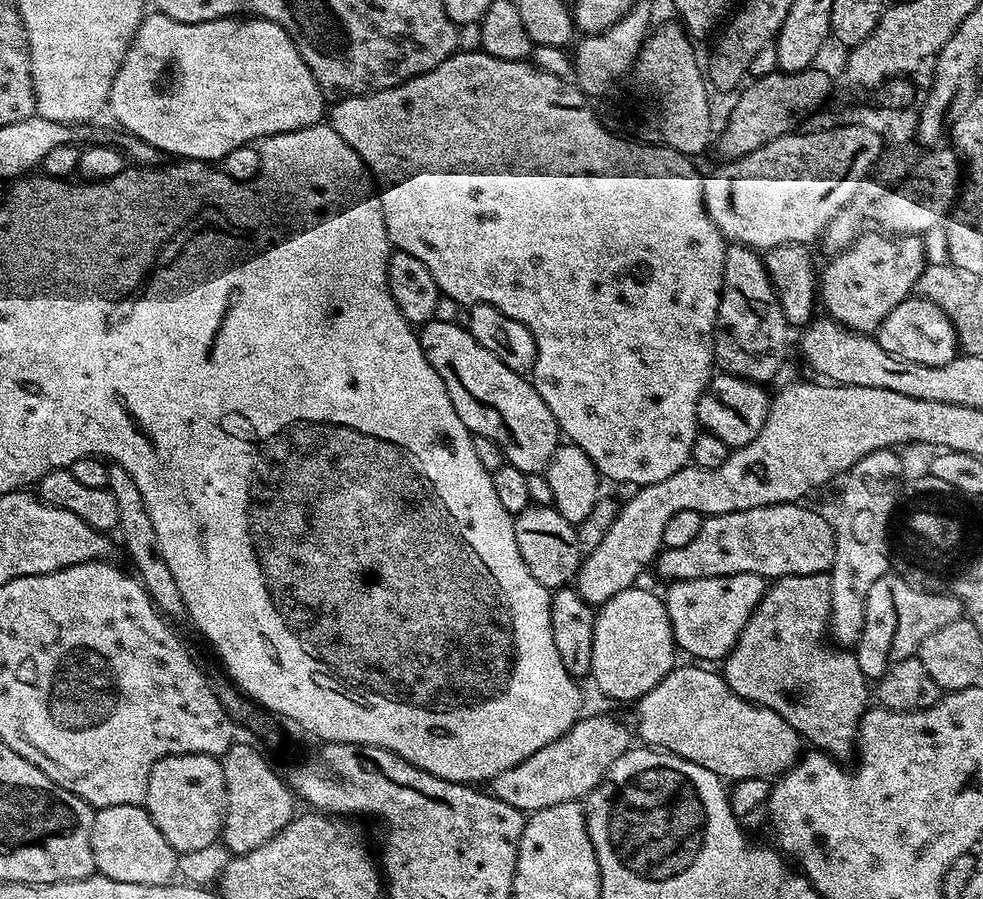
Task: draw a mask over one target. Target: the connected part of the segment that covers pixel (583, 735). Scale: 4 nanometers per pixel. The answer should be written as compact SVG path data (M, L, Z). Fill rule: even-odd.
M581 715L566 735L542 746L542 750L534 750L530 758L495 776L490 782L490 795L525 814L558 806L558 802L583 801L604 781L610 766L628 752L633 740L629 725L627 728L612 716Z

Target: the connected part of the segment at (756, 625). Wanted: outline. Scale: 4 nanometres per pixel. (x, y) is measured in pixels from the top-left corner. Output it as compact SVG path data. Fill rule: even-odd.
M827 572L779 577L767 585L736 645L724 657L722 675L734 694L774 710L813 749L827 752L837 762L848 762L858 748L860 719L870 707L870 684L857 678L847 651L824 644L831 615Z

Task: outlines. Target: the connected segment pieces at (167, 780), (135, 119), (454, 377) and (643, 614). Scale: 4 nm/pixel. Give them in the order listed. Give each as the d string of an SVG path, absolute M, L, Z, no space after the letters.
M182 754L162 758L154 766L154 770L150 770L150 782L146 786L143 807L148 809L154 826L162 830L162 838L166 838L166 842L170 842L170 846L178 854L190 850L203 850L204 847L217 843L224 830L224 813L228 807L226 778L222 774L220 760L202 754Z
M152 10L145 15L144 21L138 26L138 30L126 50L118 74L108 92L107 107L112 108L113 118L120 123L119 127L129 136L137 136L142 138L142 142L150 142L150 146L158 146L158 150L162 150L169 157L220 162L223 161L226 154L230 154L230 150L243 144L252 144L265 136L302 130L309 128L311 124L321 123L326 116L326 104L324 108L324 103L326 103L326 97L318 86L310 66L304 61L302 54L298 54L290 34L286 34L286 30L282 30L282 26L259 18L229 18L187 24L186 22L178 22L174 18L166 18L166 14Z
M437 318L428 321L418 332L420 345L426 354L426 362L434 366L438 378L442 378L442 386L446 386L446 394L450 394L450 402L454 402L454 414L462 418L462 422L468 427L473 436L490 438L500 446L505 461L514 465L518 470L529 474L543 473L547 468L554 450L562 443L562 433L554 414L542 402L542 398L536 392L536 385L531 379L525 378L521 373L510 370L486 350L477 340L468 333L463 323L451 324L448 320Z
M633 586L614 594L614 598L599 605L596 613L590 680L596 683L596 688L602 695L609 696L612 700L638 702L647 692L654 690L654 686L658 686L658 682L662 682L662 678L666 678L677 663L678 649L663 599L640 587Z

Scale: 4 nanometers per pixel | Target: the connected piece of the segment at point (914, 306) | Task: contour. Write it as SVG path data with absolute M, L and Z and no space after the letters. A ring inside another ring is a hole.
M909 298L903 300L898 306L894 306L894 310L886 314L886 318L876 329L874 339L882 346L882 350L906 358L910 362L922 362L926 366L942 366L953 360L958 354L958 337L950 318L937 304L923 298Z

